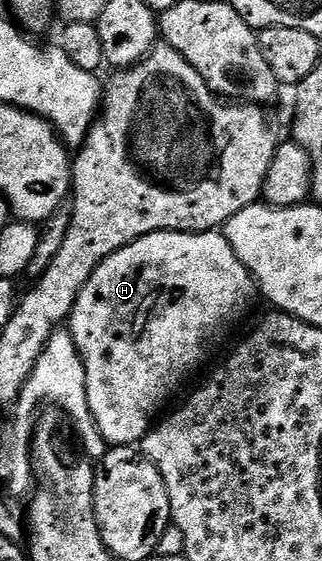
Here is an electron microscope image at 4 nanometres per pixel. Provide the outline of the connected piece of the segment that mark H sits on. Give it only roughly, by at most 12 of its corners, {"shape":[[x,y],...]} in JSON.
{"shape":[[222,232],[150,233],[81,287],[69,332],[111,447],[247,309]]}

